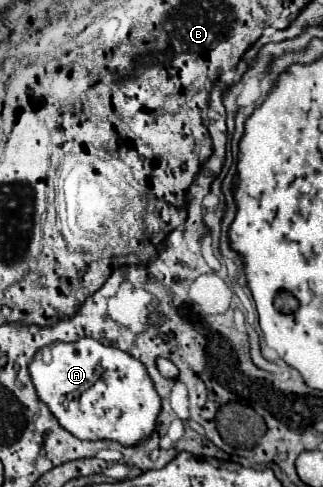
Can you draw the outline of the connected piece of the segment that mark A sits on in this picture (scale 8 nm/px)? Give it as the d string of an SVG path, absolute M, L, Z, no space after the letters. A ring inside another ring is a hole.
M83 336L75 342L49 344L51 362L41 362L43 352L37 350L29 364L29 374L37 396L57 422L79 440L117 440L133 446L145 440L155 428L161 398L155 392L145 366L131 354L105 346L95 338Z

